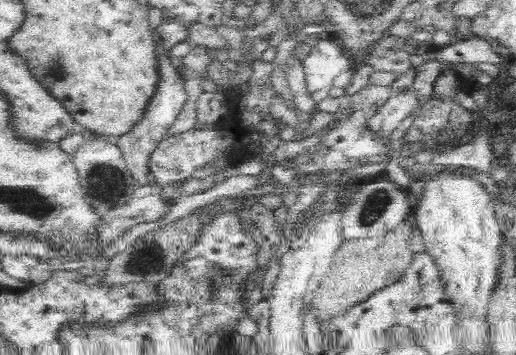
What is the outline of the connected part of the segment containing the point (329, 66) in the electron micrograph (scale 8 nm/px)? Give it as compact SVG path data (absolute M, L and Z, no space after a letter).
M322 36L314 48L302 60L305 84L310 94L326 86L332 86L334 79L346 72L350 61L338 42Z

